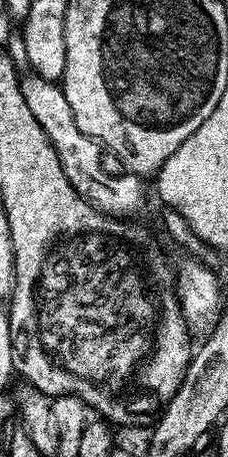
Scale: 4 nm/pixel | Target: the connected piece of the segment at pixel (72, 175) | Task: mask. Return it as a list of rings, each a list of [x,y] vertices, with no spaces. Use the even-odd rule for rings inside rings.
[[[33,75],[23,76],[20,84],[24,103],[28,103],[28,111],[32,111],[36,123],[44,127],[44,135],[48,135],[60,159],[60,167],[64,167],[64,175],[68,175],[68,183],[72,183],[76,192],[89,205],[99,209],[101,213],[107,213],[110,217],[130,219],[133,218],[133,213],[140,212],[142,204],[146,201],[146,193],[142,190],[143,178],[129,171],[109,173],[102,166],[103,146],[88,135],[84,135],[80,127],[76,127],[76,119],[72,119],[72,107],[68,107],[68,99],[61,84]]]

